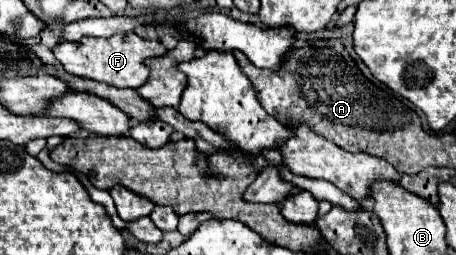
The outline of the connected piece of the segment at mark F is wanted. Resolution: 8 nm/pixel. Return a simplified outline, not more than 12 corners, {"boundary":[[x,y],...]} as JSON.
{"boundary":[[135,32],[59,42],[65,72],[115,88],[147,82],[159,40]]}

